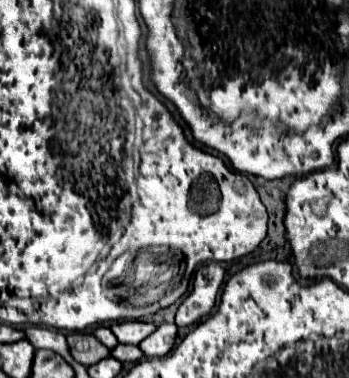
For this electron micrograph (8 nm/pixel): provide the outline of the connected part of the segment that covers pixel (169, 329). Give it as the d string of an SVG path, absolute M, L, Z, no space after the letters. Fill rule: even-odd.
M162 324L154 330L152 336L144 338L138 348L144 352L146 358L154 358L154 356L166 356L172 350L172 344L176 340L176 332L178 328L174 324Z

